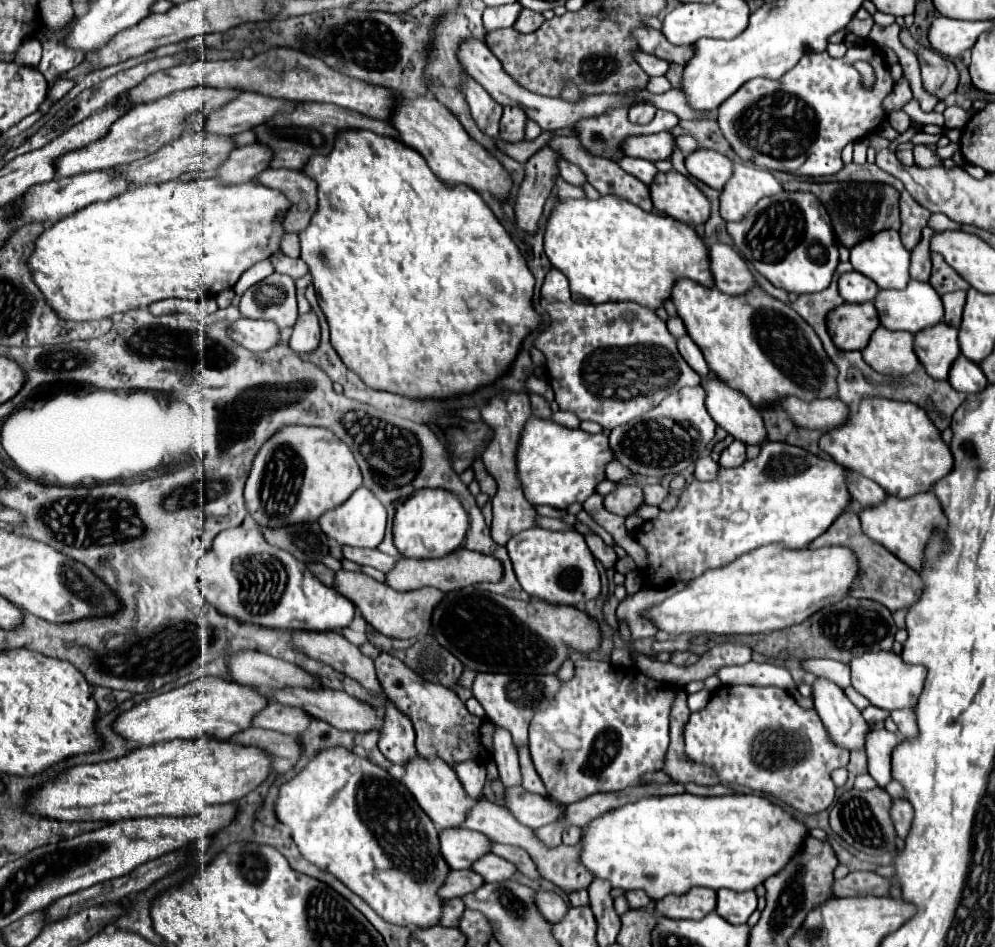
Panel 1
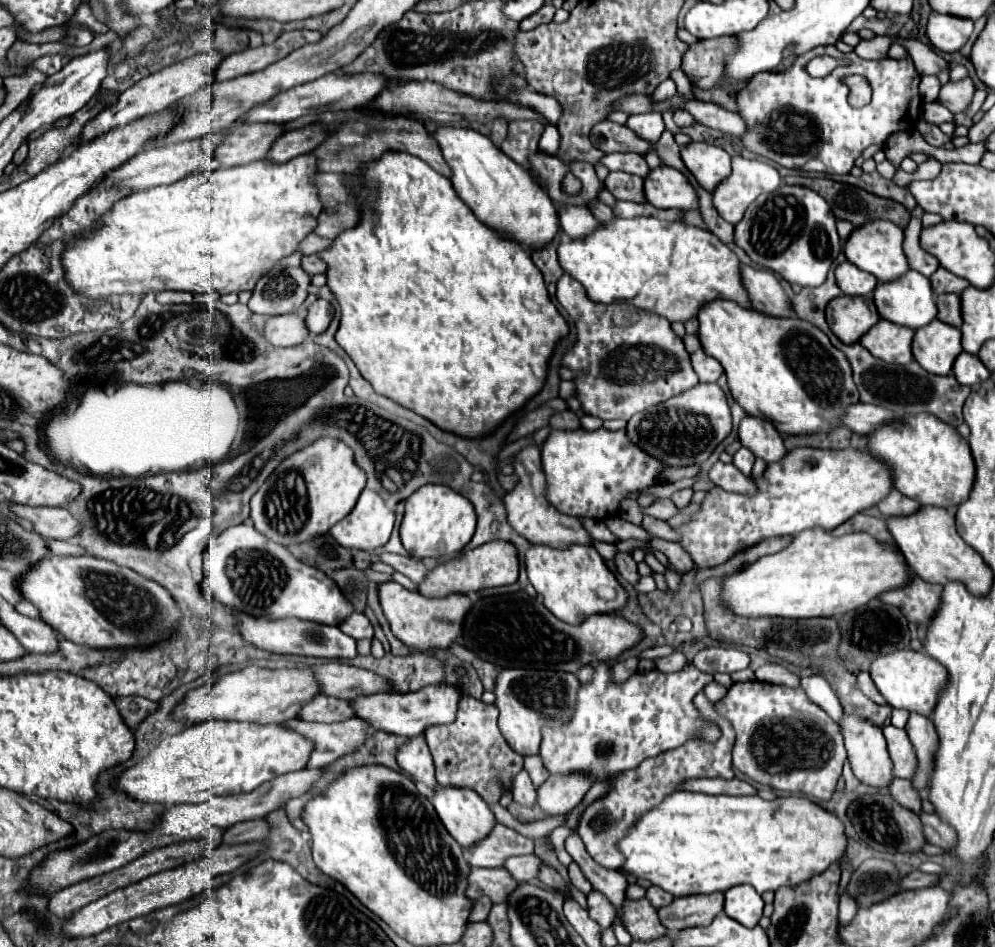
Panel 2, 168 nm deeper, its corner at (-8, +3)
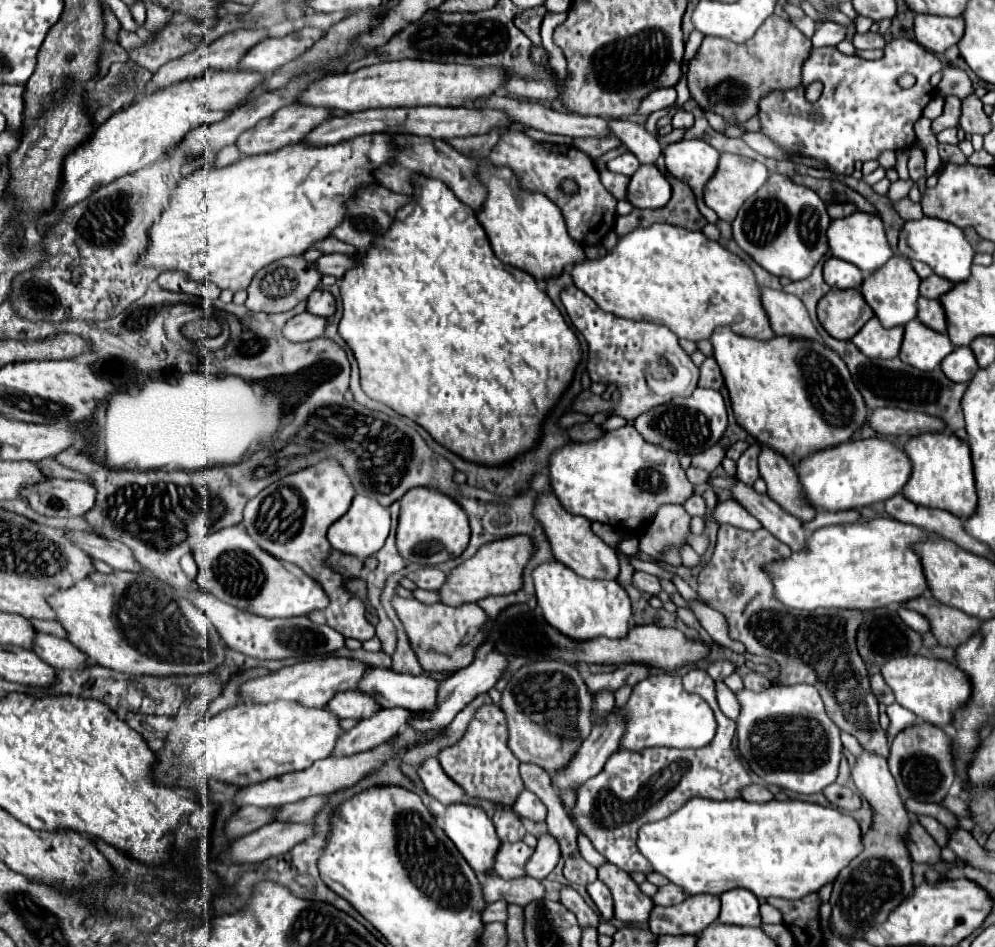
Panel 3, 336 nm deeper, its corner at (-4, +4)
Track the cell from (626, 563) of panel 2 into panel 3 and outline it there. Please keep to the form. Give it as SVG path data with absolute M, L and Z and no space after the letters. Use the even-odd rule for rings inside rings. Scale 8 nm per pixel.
M635 571L633 573L633 585L649 595L657 595L661 591L661 585L659 585L659 579L655 575L649 575L649 573L643 573L643 571Z

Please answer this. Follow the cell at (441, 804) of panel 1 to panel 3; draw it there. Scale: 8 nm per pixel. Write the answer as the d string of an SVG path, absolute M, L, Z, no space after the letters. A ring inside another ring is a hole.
M451 803L447 805L445 813L439 817L439 827L445 831L447 837L455 843L455 847L461 851L461 855L467 859L467 863L475 869L475 873L485 873L493 867L493 857L499 849L499 837L495 833L495 827L487 813L479 809L479 805L469 805L469 803Z

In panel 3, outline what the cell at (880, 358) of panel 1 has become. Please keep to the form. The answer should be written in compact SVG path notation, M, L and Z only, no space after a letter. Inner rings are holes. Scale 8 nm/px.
M871 317L851 339L861 353L873 359L895 359L903 341L903 327L885 329L877 317Z

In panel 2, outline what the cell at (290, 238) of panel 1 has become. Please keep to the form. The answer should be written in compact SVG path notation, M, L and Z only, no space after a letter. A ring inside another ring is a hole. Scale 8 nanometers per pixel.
M309 234L309 236L301 242L301 252L303 252L305 256L309 256L309 254L319 254L319 252L327 250L329 246L331 246L331 240L325 240L325 238L317 236L317 234Z

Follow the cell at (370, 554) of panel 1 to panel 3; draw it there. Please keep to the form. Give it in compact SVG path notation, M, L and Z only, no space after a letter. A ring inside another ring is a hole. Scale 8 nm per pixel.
M421 567L421 581L415 581L415 583L419 583L421 589L437 591L445 583L445 577L447 575L437 567Z

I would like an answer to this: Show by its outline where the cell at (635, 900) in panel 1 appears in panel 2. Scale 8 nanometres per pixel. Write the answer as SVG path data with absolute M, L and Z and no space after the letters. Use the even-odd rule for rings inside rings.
M651 886L651 888L647 890L647 898L649 898L649 902L653 902L655 908L661 908L661 906L671 904L675 896L669 894L669 892L665 892L665 890L659 888L659 886Z

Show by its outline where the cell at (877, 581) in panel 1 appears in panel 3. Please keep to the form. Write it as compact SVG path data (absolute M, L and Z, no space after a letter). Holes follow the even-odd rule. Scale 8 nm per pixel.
M915 597L903 603L905 609L913 609L921 615L925 615L931 623L931 633L939 641L939 645L953 647L963 643L971 633L977 631L979 621L975 617L969 617L967 613L953 609L949 605L943 605L935 597Z

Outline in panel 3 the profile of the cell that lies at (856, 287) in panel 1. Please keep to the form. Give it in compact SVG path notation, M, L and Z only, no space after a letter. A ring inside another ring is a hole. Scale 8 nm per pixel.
M831 257L823 265L823 277L833 289L859 289L863 283L863 273L855 265Z

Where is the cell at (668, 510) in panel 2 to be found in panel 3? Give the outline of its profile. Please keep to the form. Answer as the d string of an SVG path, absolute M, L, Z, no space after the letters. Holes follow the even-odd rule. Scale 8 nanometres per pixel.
M663 505L663 509L657 511L655 519L641 537L639 551L653 557L655 561L681 565L679 545L685 543L689 521L691 517L681 505Z

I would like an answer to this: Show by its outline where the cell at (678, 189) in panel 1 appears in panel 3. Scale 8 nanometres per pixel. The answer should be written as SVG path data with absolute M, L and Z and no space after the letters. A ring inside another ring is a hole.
M641 165L631 177L627 189L627 201L639 209L659 209L671 199L671 187L667 177L655 165Z

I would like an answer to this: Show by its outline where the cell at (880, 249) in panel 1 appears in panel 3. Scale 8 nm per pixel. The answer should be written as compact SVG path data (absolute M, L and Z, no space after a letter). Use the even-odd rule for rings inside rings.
M855 211L845 219L835 219L829 225L827 237L829 237L829 247L837 259L845 259L865 273L873 273L873 269L883 267L893 257L893 249L887 241L883 221L877 215Z

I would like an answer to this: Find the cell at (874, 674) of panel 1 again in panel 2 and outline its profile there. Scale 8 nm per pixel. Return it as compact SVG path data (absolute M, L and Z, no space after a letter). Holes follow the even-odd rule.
M897 650L893 654L885 654L877 660L873 660L869 672L871 672L875 686L879 688L883 698L893 708L905 708L905 710L917 712L921 716L933 714L933 710L937 706L937 698L939 698L941 690L945 688L945 684L949 682L949 674L947 674L945 666L941 666L935 658L931 658L923 652L915 652L915 650Z

